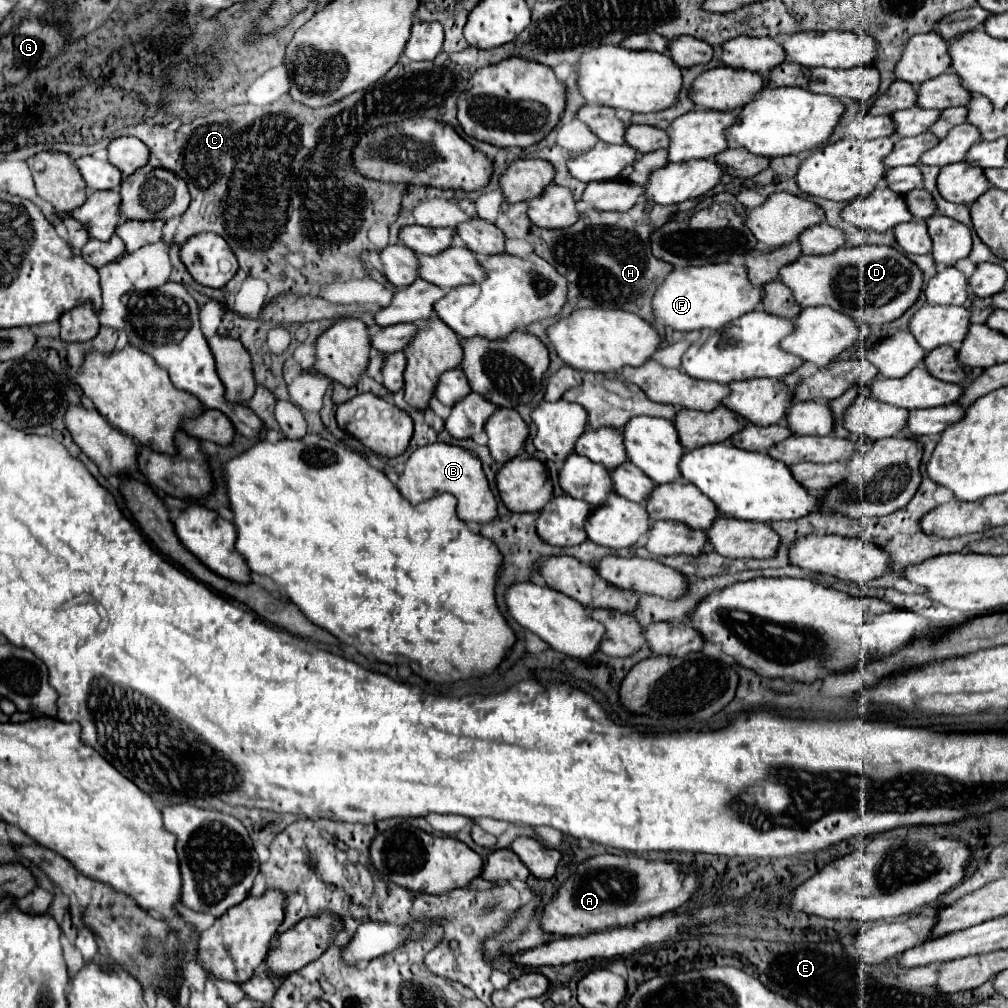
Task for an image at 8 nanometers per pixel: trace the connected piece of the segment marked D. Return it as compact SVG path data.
M862 244L840 248L828 256L800 256L780 270L780 282L792 290L802 308L830 306L858 322L866 320L874 326L900 318L918 300L924 276L904 252L892 246Z

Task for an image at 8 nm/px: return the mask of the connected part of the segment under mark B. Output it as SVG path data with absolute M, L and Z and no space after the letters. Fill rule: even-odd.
M444 442L428 444L418 448L406 462L404 472L400 474L400 480L396 482L400 494L410 502L410 504L420 504L424 500L434 498L436 494L450 492L458 498L458 516L464 522L490 522L498 516L498 504L496 498L488 486L486 474L482 470L480 458L472 456L468 450L460 446L450 446Z

